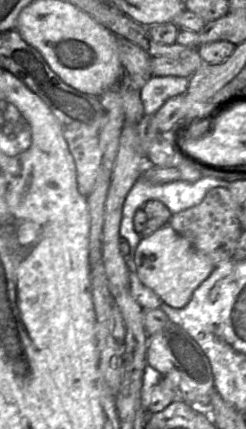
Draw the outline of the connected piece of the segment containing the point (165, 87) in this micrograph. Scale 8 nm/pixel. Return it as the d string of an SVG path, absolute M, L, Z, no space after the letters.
M152 76L140 89L144 116L154 115L172 97L183 95L188 88L189 78L178 76Z

